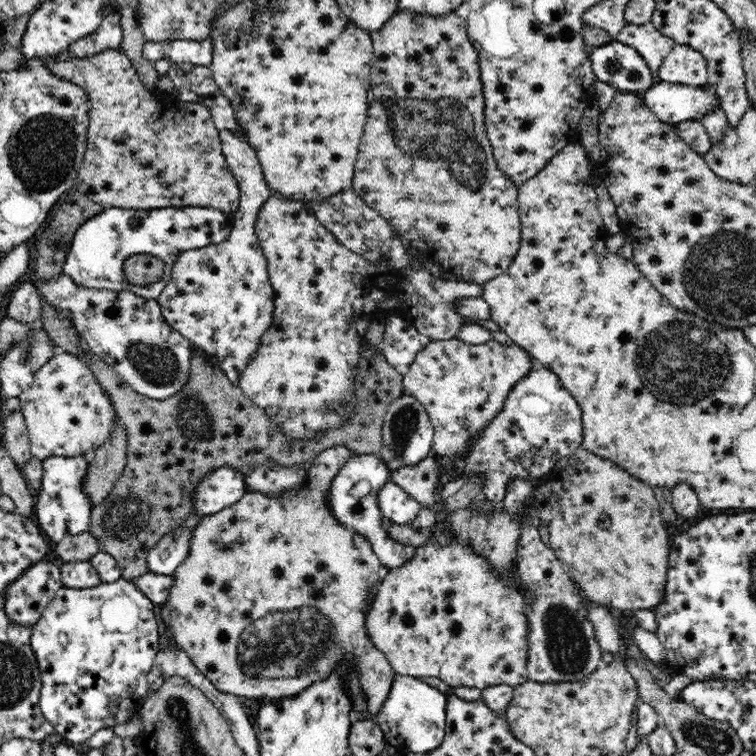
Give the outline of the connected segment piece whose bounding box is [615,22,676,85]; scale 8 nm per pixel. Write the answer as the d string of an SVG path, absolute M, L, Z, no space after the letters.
M651 22L626 24L615 40L634 47L653 70L653 85L660 82L659 69L666 55L676 46L673 40L666 40L666 35L660 33Z

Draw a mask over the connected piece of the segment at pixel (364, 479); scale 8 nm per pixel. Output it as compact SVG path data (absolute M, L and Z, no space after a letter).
M354 454L346 460L346 464L340 469L331 484L329 508L332 508L333 515L346 528L368 537L368 541L373 546L374 553L382 565L394 570L394 568L405 566L410 560L414 560L416 548L404 546L392 539L388 534L388 529L382 523L382 511L380 511L380 507L376 506L376 496L383 484L389 481L390 475L390 471L383 466L382 459L378 458L378 454Z

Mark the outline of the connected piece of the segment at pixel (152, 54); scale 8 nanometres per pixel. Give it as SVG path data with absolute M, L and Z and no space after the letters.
M212 39L204 42L191 40L146 42L142 55L152 63L161 58L167 58L172 63L190 62L200 66L211 66L214 58L214 43Z

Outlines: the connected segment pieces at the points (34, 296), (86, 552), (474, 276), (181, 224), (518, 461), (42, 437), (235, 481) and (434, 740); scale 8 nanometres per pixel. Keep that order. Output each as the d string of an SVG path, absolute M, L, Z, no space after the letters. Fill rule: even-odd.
M22 283L14 288L10 300L7 300L6 312L14 320L24 323L39 323L43 314L42 297L32 283Z
M88 530L80 535L66 535L60 542L56 543L56 548L52 554L62 559L63 563L81 561L89 562L94 554L100 552L101 547L95 536Z
M413 11L396 12L387 20L382 28L371 33L373 40L372 78L370 80L370 110L362 136L358 158L355 162L354 178L351 190L367 207L374 209L386 219L406 244L420 252L422 260L432 260L440 263L443 272L452 274L456 281L486 284L489 280L505 273L513 263L522 240L519 203L517 202L518 186L511 182L505 173L497 167L493 148L487 138L485 123L485 90L482 85L481 69L477 49L467 33L467 21L455 12L443 15L432 13L416 13Z
M106 208L86 220L74 233L70 250L62 270L76 284L86 288L106 289L114 292L130 291L145 299L157 299L170 279L170 272L180 253L194 248L220 244L228 238L234 217L210 208L158 208L158 210L128 210ZM131 254L150 254L160 258L164 270L158 282L138 286L128 282L123 264Z
M545 366L534 367L526 376L514 384L503 401L502 409L487 422L473 437L470 437L469 447L472 454L464 458L464 466L460 468L462 474L482 474L488 476L484 486L485 498L500 503L505 497L505 492L512 480L538 479L553 470L560 460L574 454L583 442L583 424L580 404L561 383L557 373Z
M63 350L56 351L56 354L34 373L33 383L17 397L21 404L19 410L27 424L31 453L41 461L48 456L80 454L90 457L92 452L109 437L111 421L117 416L111 399L106 398L103 386L98 382L88 363Z
M220 467L196 488L193 514L213 515L224 511L240 502L247 491L242 472Z
M395 675L390 693L372 720L398 752L427 753L436 750L444 740L446 711L447 694L425 684L422 679Z

